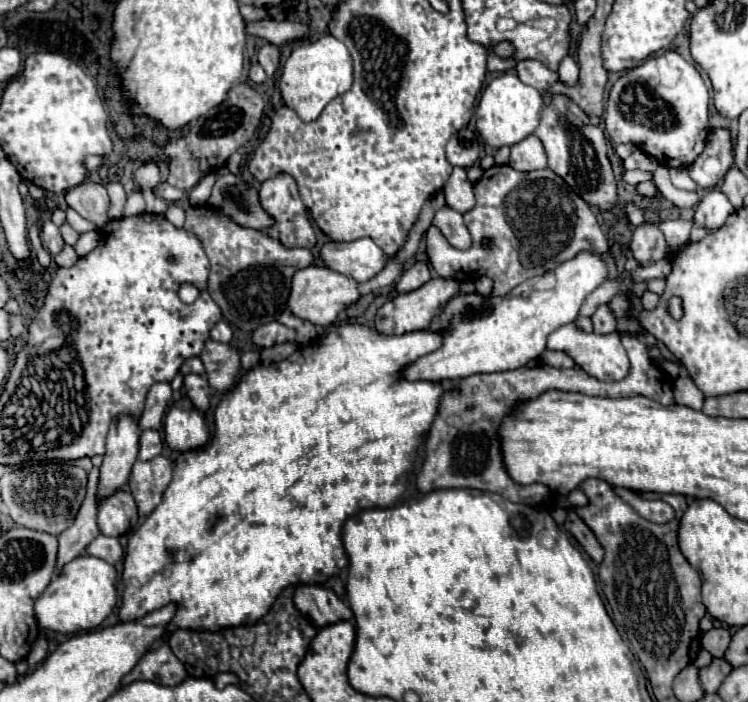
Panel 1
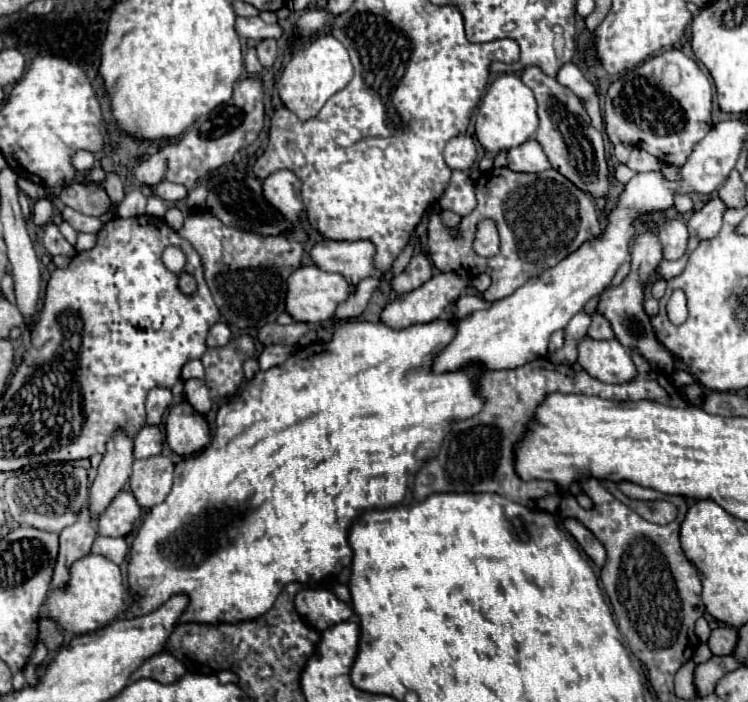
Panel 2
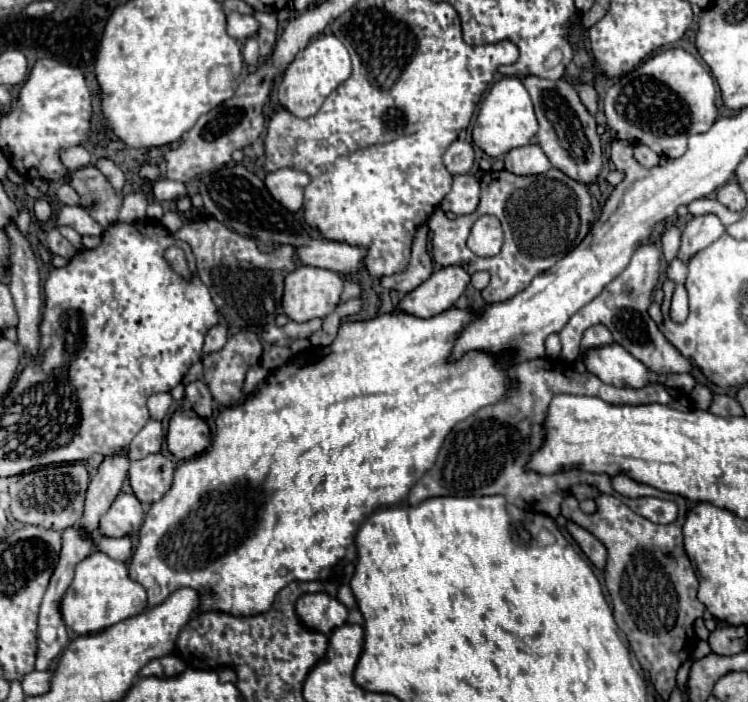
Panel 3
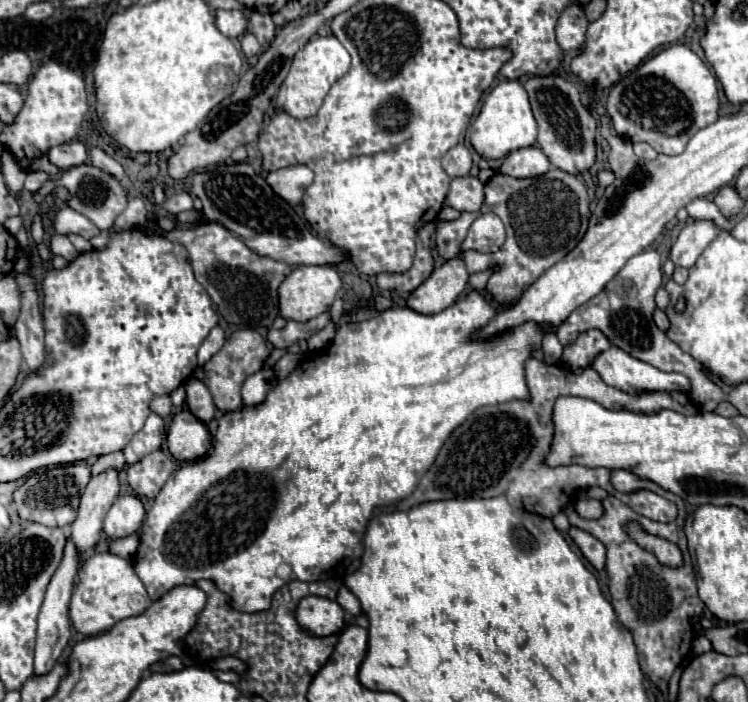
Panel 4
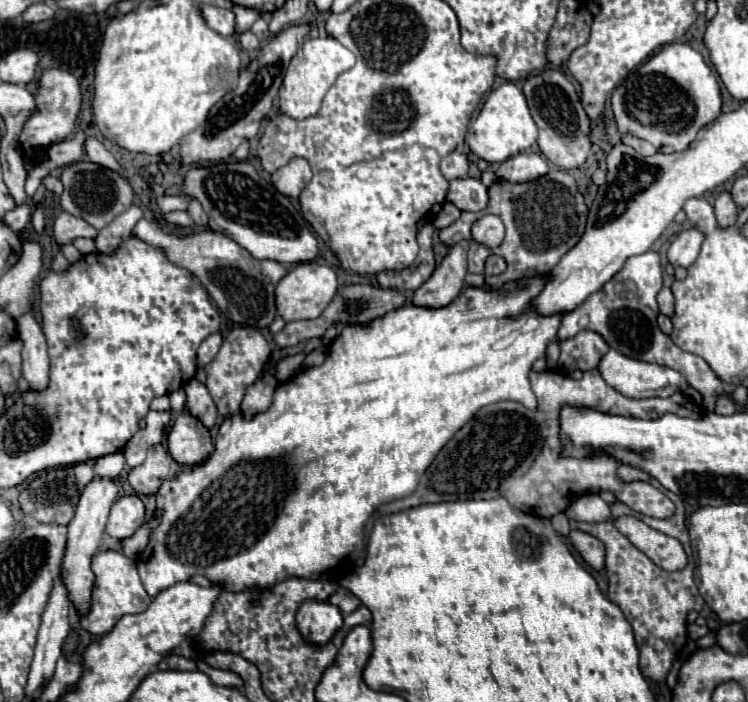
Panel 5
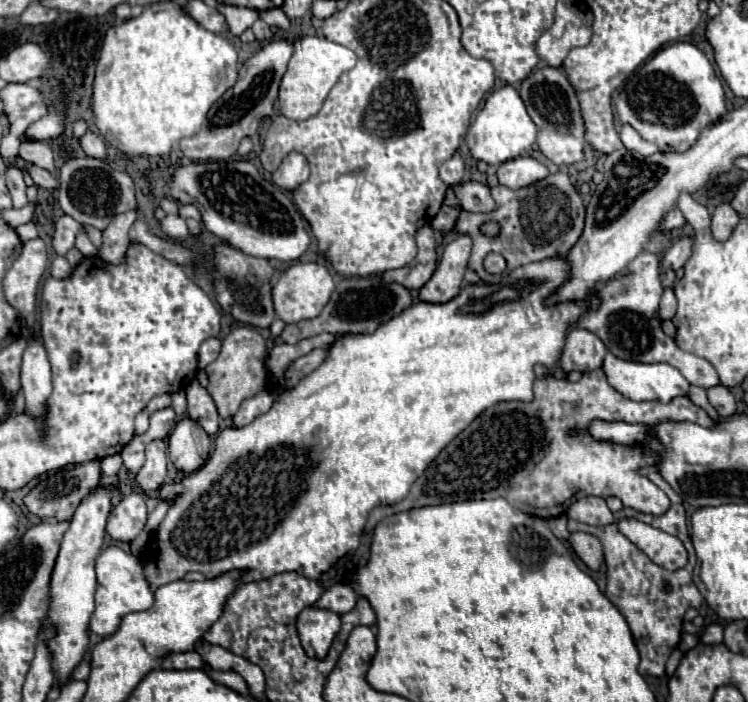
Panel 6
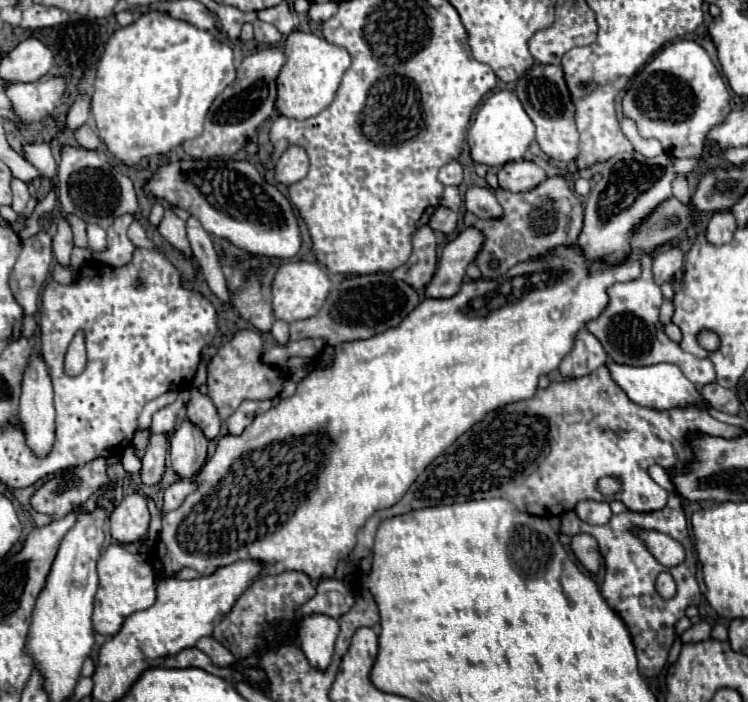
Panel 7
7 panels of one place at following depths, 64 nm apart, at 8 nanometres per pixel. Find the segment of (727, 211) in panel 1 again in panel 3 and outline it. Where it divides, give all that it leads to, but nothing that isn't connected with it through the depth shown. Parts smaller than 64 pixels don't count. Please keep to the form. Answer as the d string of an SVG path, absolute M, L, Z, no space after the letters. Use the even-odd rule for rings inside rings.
M714 214L692 218L686 224L686 228L682 230L682 242L680 242L680 250L678 250L676 258L682 260L684 264L688 264L688 260L692 260L692 256L696 256L696 252L704 250L708 244L718 240L724 232L726 232L726 228L720 224L720 220Z

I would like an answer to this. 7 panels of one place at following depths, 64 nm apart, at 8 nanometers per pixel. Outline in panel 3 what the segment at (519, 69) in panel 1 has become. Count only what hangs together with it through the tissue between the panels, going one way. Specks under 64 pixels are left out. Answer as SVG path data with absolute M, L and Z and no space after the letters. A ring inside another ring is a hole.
M526 76L524 86L530 92L534 112L540 124L540 130L536 134L536 144L540 144L552 166L578 182L584 184L594 182L602 170L600 136L596 132L596 120L582 104L576 88L568 84L564 78L544 80L538 76Z

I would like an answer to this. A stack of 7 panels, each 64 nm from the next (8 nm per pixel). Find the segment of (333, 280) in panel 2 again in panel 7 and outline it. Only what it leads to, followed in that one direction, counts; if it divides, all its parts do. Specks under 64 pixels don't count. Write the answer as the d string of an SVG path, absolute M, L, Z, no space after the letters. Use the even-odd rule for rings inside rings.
M286 262L282 264L272 280L272 310L276 320L284 322L296 322L304 318L316 316L316 312L322 308L326 296L330 290L330 278L322 270L318 262Z

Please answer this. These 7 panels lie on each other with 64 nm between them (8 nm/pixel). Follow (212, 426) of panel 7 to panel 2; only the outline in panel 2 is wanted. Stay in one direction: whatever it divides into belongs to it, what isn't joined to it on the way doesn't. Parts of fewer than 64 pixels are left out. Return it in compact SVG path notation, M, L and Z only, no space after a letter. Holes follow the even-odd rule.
M188 380L188 382L184 382L184 394L186 394L186 400L196 408L196 412L206 414L212 408L210 390L204 384L204 380Z

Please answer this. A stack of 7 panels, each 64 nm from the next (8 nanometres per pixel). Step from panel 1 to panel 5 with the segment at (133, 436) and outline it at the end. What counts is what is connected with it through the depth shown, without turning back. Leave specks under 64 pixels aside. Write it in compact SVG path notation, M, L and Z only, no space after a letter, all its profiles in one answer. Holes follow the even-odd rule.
M110 478L92 480L80 496L80 502L76 506L76 516L68 524L68 540L66 540L66 550L64 550L60 568L64 568L64 588L68 588L68 602L72 604L72 610L78 618L90 612L90 596L92 596L92 586L94 586L94 572L90 564L104 536L104 526L108 520L110 506L116 500L116 494L118 494L118 486L114 480Z

